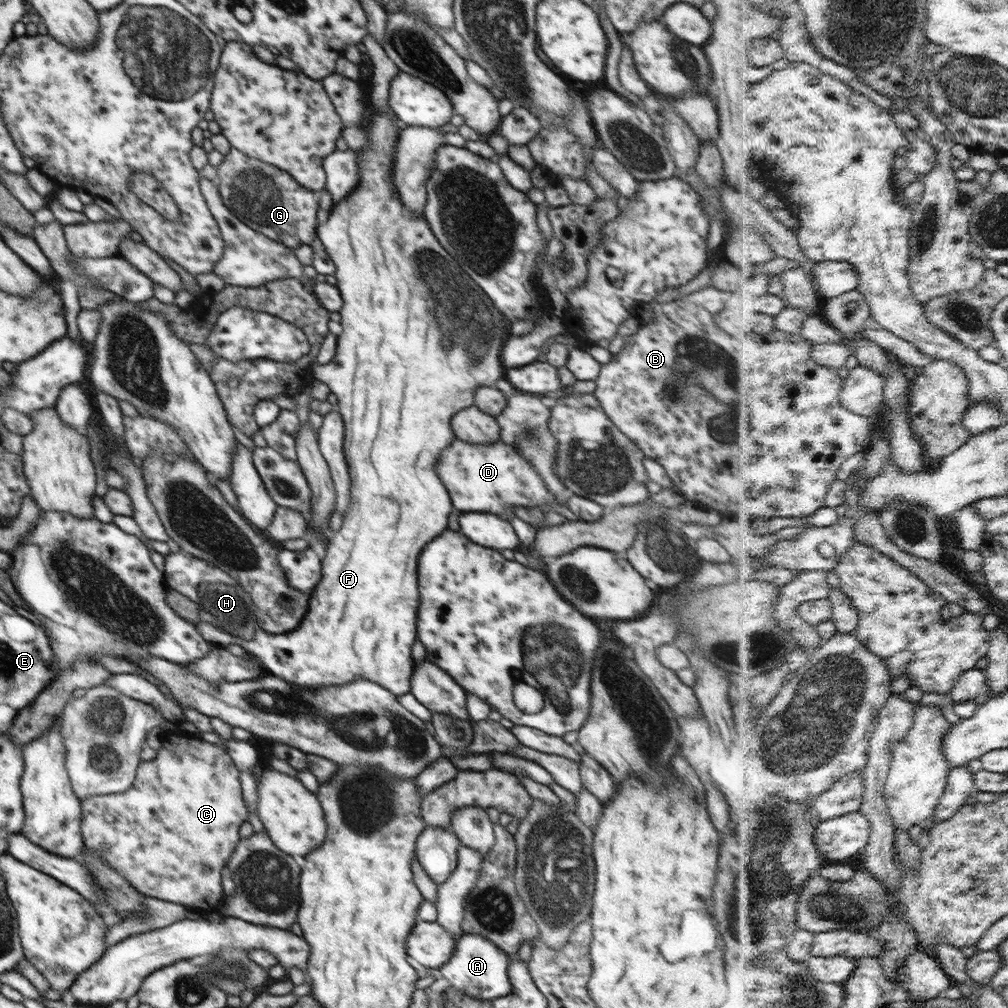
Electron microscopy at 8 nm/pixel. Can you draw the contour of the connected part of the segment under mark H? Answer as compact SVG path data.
M172 553L165 556L163 575L168 589L177 590L199 604L202 622L213 624L244 641L254 639L258 629L254 603L245 588L224 569L196 557L188 558L181 553Z

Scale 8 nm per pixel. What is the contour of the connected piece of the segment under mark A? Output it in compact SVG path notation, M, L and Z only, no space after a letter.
M479 935L460 936L450 960L439 969L439 976L450 983L450 987L461 990L478 1000L499 999L512 992L507 973L510 964L508 953Z

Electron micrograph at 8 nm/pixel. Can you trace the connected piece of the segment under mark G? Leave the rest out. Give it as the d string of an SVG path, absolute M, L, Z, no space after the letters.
M231 147L231 151L226 154L217 170L217 177L216 182L222 203L243 224L290 249L313 244L314 237L317 235L316 228L319 224L318 217L316 217L318 194L300 186L288 172L283 172L274 165L262 163L259 159L249 157L237 148Z

